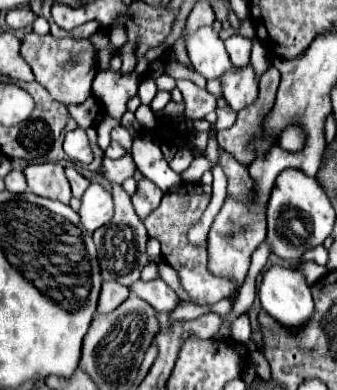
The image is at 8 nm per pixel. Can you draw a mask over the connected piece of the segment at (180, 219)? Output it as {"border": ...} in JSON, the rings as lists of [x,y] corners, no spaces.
{"border":[[[182,183],[178,187],[178,191],[174,193],[166,193],[162,197],[162,203],[158,205],[158,209],[154,209],[146,219],[144,225],[148,229],[150,237],[158,237],[162,241],[162,255],[166,259],[166,263],[170,263],[178,273],[180,273],[180,281],[182,287],[188,291],[188,295],[192,297],[194,303],[202,305],[202,307],[210,307],[216,301],[230,297],[234,293],[234,281],[232,279],[224,279],[224,277],[216,277],[210,273],[208,269],[208,245],[192,245],[186,237],[188,229],[200,221],[202,213],[206,211],[208,203],[210,203],[212,195],[202,191],[200,183]]]}

